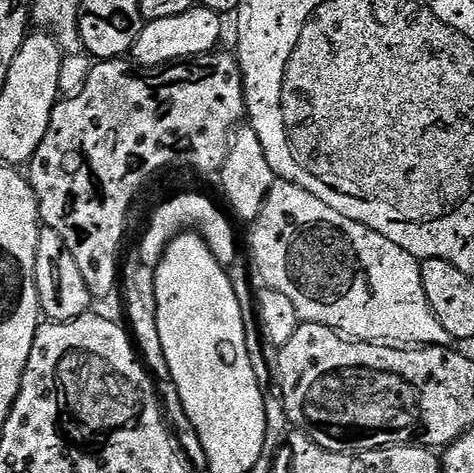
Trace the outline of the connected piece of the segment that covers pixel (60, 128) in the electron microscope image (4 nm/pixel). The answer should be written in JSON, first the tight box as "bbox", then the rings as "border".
{"bbox":[26,51,246,298],"border":[[[213,51],[203,53],[201,57],[190,57],[186,63],[173,63],[161,65],[154,69],[146,69],[131,59],[113,59],[110,61],[97,60],[82,85],[75,90],[73,97],[65,96],[56,102],[50,115],[50,127],[38,147],[38,151],[26,169],[26,176],[36,193],[36,202],[40,205],[40,219],[47,228],[58,231],[70,251],[74,255],[74,263],[78,263],[78,271],[86,279],[93,298],[108,297],[117,292],[118,278],[122,273],[122,256],[120,257],[120,244],[124,241],[124,228],[128,225],[128,208],[136,197],[136,192],[155,175],[159,169],[167,165],[189,165],[200,173],[215,174],[226,163],[228,148],[232,146],[234,134],[238,126],[246,117],[246,102],[244,100],[244,77],[240,74],[240,62],[231,52],[220,53]]]}

